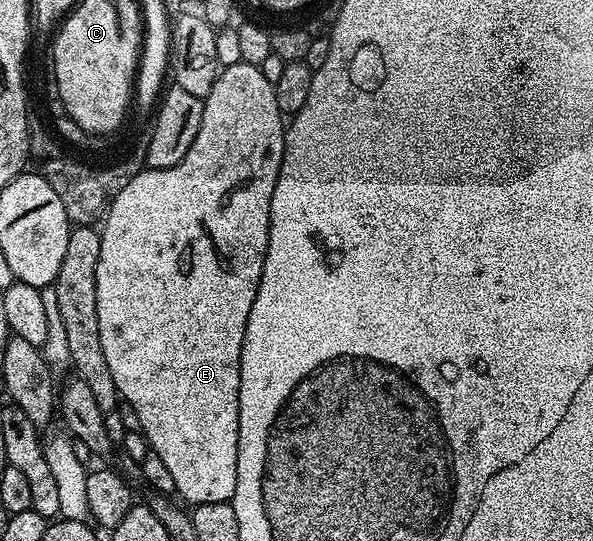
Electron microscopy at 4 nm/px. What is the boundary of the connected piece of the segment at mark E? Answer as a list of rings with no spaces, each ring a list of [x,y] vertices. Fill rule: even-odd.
[[[240,62],[224,68],[218,74],[215,85],[211,85],[211,93],[205,96],[203,102],[203,121],[199,125],[199,133],[195,133],[195,141],[191,141],[191,149],[187,149],[185,156],[174,167],[138,170],[109,203],[103,215],[105,227],[100,228],[99,269],[95,273],[99,342],[103,344],[103,357],[107,357],[107,369],[111,369],[111,377],[115,377],[117,394],[135,409],[142,425],[141,434],[149,442],[150,452],[159,456],[163,465],[167,465],[175,481],[176,494],[182,495],[180,498],[189,505],[227,503],[235,493],[239,461],[241,350],[247,329],[247,317],[251,317],[251,305],[255,301],[255,293],[263,277],[263,265],[269,244],[271,193],[275,193],[275,181],[279,181],[287,134],[281,110],[275,101],[273,84],[267,81],[267,77],[263,77],[260,67],[250,63]]]

